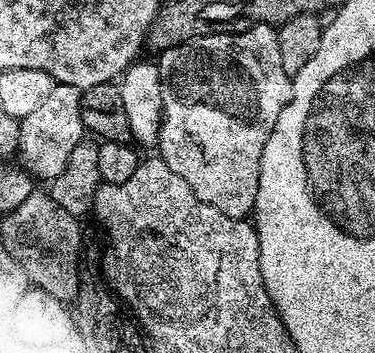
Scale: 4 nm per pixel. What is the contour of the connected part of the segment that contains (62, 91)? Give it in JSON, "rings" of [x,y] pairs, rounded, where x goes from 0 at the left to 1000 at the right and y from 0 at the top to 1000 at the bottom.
{"rings":[[[155,241],[141,266],[125,272],[125,295],[83,329],[61,340],[56,360],[56,411],[51,416],[51,459],[64,479],[88,496],[91,507],[139,510],[152,504],[179,476],[179,459],[229,388],[232,365],[219,323],[219,258],[203,244]]]}

